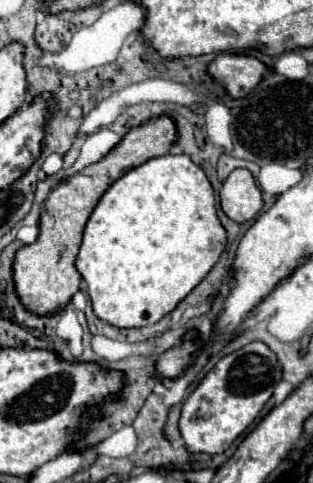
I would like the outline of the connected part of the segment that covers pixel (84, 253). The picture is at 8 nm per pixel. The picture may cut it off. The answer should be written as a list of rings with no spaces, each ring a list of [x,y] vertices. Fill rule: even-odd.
[[[168,153],[134,167],[102,195],[86,223],[76,269],[88,283],[96,317],[114,327],[130,329],[152,325],[172,313],[176,305],[208,275],[224,249],[226,229],[218,219],[214,189],[206,173],[188,155]]]

